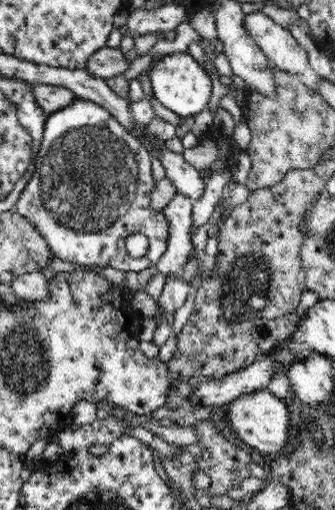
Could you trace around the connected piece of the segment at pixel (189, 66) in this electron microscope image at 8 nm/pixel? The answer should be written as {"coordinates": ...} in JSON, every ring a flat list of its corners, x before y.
{"coordinates":[[173,53,163,56,151,69,150,81,153,95,161,105,181,117,197,115,207,108,211,97,211,77,188,53]]}

